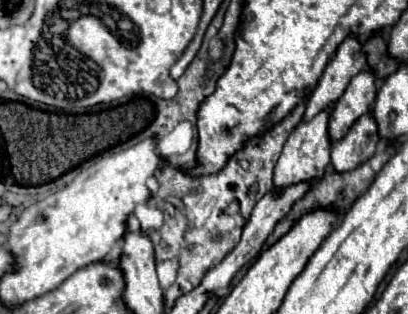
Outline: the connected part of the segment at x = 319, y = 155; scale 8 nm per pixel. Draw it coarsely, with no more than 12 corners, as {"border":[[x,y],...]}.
{"border":[[329,114],[301,122],[275,166],[277,188],[317,182],[329,164]]}

